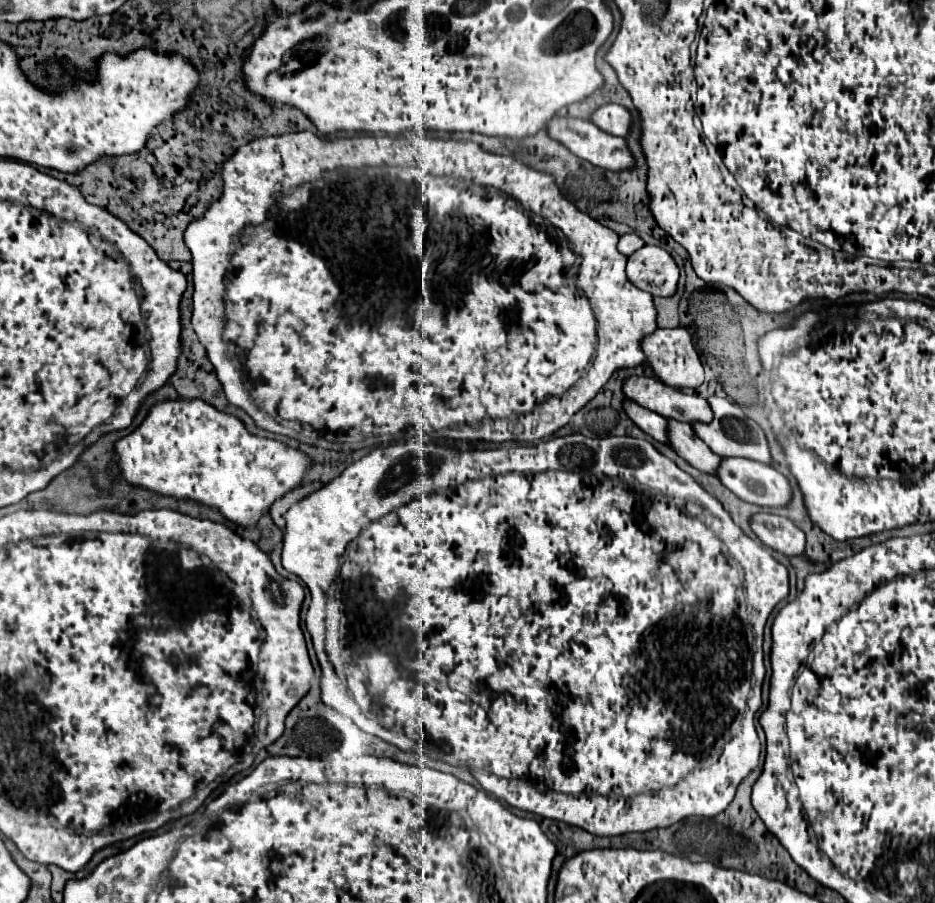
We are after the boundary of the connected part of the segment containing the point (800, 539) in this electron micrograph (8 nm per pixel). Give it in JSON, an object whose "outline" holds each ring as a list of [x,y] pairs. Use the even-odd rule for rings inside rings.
{"outline":[[[754,514],[750,528],[766,546],[780,554],[800,556],[804,552],[804,532],[784,516]]]}

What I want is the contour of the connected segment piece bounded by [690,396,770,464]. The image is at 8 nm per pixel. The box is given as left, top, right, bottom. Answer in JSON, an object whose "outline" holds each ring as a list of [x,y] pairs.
{"outline":[[[710,396],[708,404],[714,412],[714,420],[710,424],[690,424],[690,426],[694,428],[696,436],[708,444],[712,452],[716,452],[718,456],[742,456],[742,458],[750,458],[750,460],[758,460],[766,464],[770,462],[768,442],[762,428],[754,420],[750,420],[740,410],[740,406],[732,404],[728,398],[718,398],[718,396]]]}

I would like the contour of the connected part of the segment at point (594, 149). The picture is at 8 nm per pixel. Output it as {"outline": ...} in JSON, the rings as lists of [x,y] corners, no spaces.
{"outline":[[[552,118],[548,124],[548,132],[552,138],[562,142],[572,154],[576,154],[582,160],[592,162],[594,166],[600,166],[602,170],[632,170],[636,166],[636,160],[632,156],[632,150],[628,148],[628,142],[618,136],[610,136],[602,132],[596,124],[586,120],[574,120],[574,118]]]}

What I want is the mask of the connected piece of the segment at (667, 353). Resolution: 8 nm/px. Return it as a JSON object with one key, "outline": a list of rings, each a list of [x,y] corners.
{"outline":[[[656,328],[650,336],[642,338],[640,348],[646,356],[646,364],[652,368],[654,376],[664,384],[674,388],[698,388],[704,382],[704,366],[692,346],[686,328]]]}

